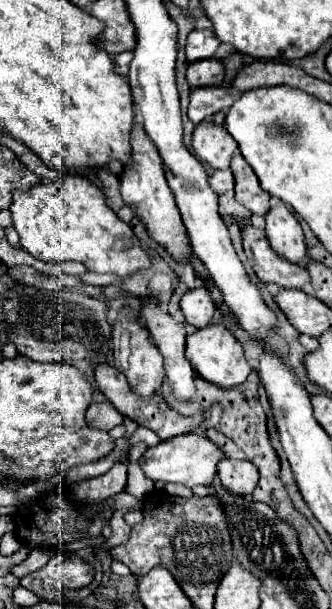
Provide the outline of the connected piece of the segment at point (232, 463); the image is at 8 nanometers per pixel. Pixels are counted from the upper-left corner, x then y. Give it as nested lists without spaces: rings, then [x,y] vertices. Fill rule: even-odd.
[[[223,458],[219,462],[217,472],[219,472],[221,484],[235,494],[251,494],[259,480],[259,470],[249,460]]]

